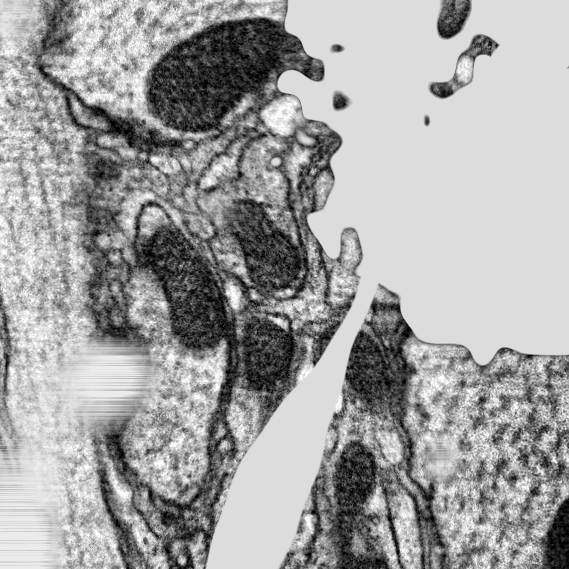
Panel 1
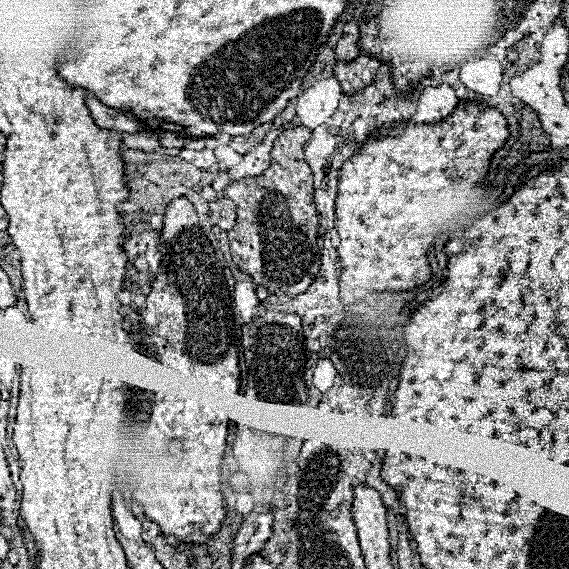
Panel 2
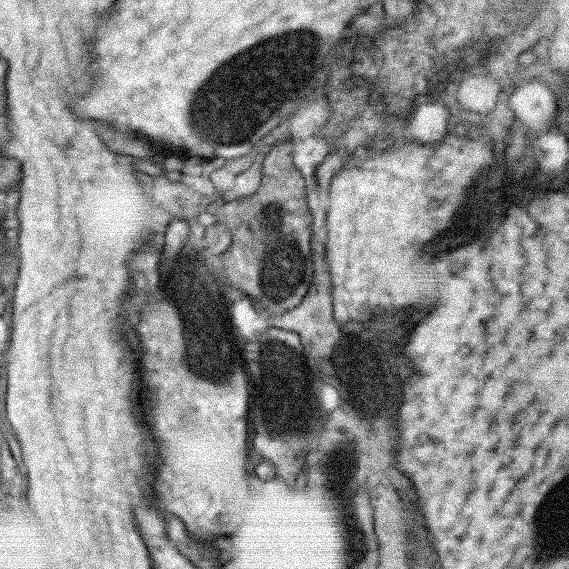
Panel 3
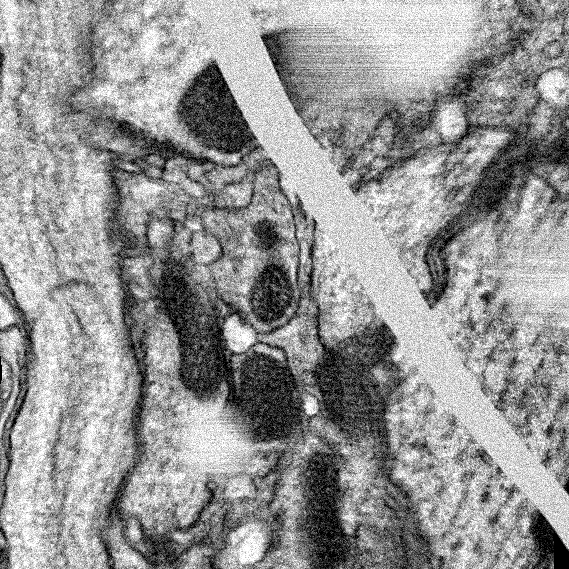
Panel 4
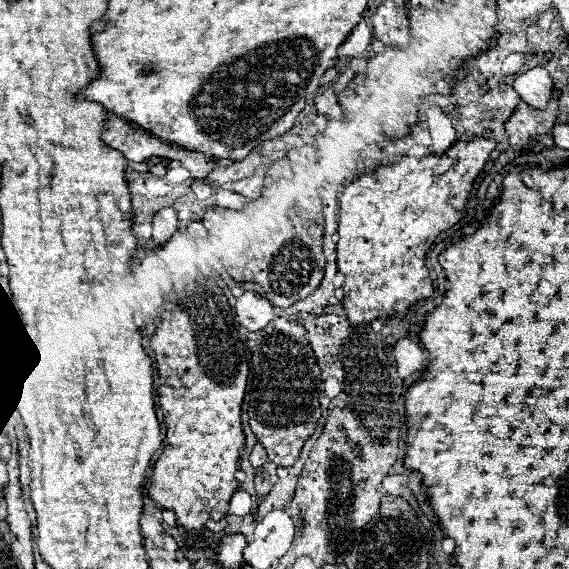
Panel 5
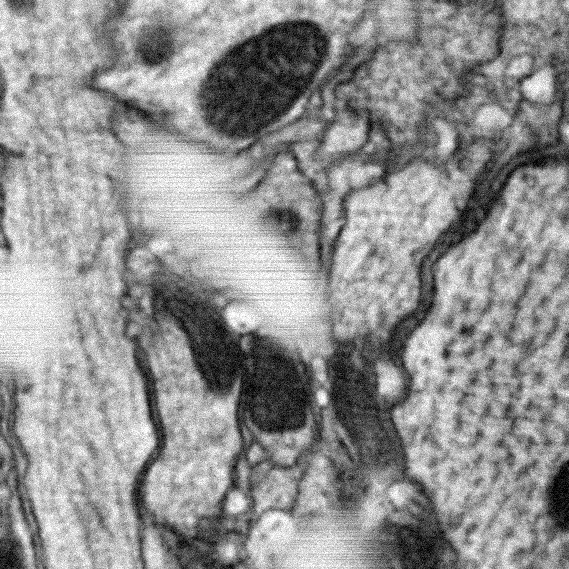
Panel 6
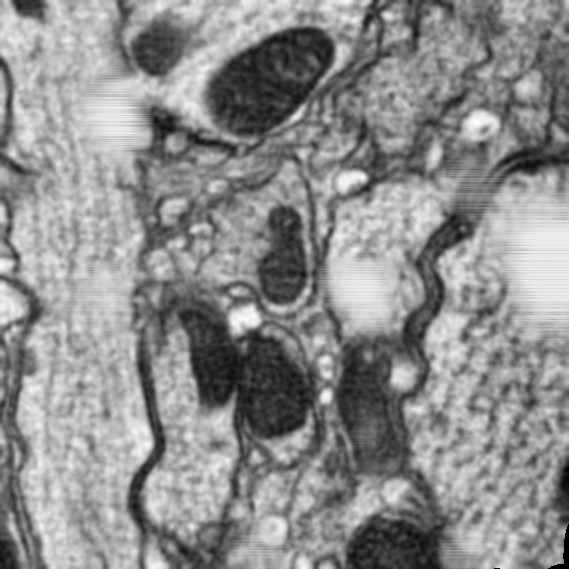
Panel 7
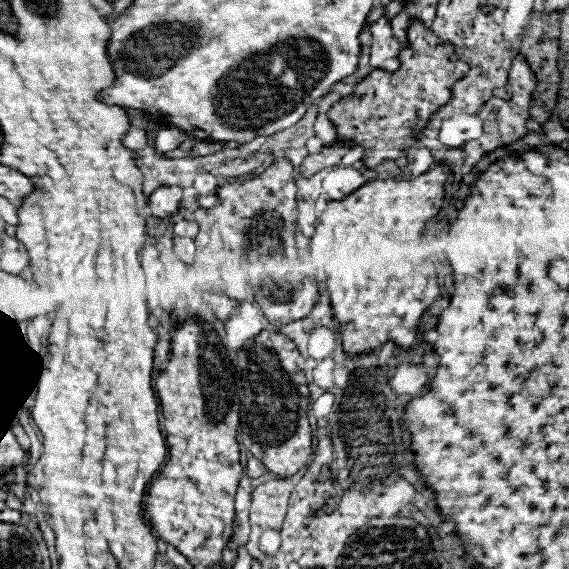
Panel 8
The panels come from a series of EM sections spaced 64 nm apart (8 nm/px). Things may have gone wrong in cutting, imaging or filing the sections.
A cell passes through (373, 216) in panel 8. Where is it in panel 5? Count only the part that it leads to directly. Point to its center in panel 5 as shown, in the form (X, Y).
(389, 219)

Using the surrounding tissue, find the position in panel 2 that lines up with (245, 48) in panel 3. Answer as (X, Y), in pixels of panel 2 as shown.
(253, 26)

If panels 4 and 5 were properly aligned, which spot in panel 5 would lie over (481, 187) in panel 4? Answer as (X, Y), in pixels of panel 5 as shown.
(477, 197)

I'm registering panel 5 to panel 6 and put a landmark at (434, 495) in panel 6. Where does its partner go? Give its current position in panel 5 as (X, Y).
(436, 484)

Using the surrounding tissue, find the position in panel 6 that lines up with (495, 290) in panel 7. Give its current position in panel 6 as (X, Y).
(482, 301)

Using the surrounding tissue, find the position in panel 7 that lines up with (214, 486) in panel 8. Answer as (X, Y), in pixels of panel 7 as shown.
(212, 474)

